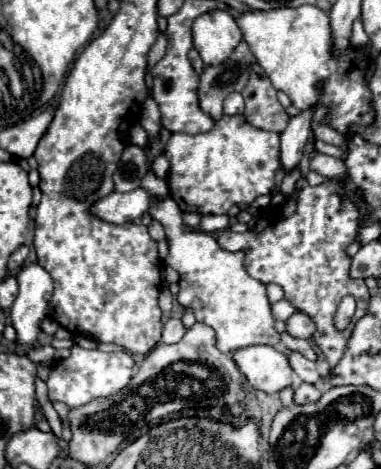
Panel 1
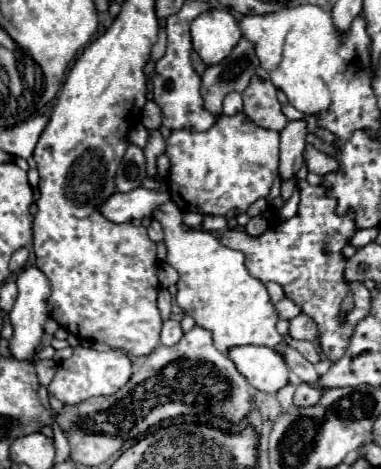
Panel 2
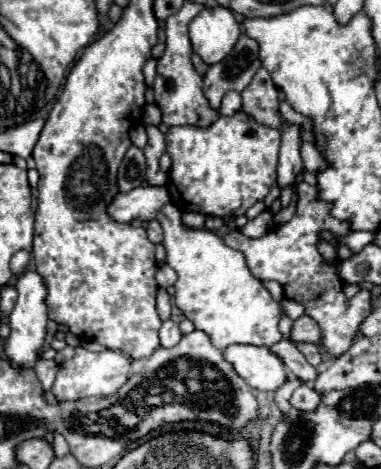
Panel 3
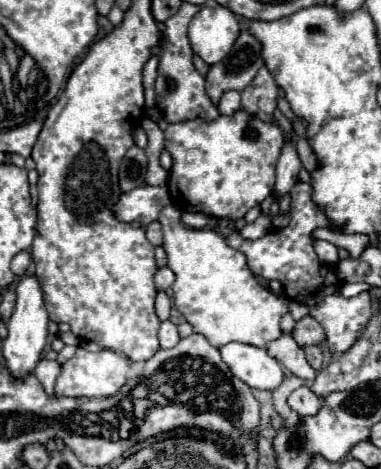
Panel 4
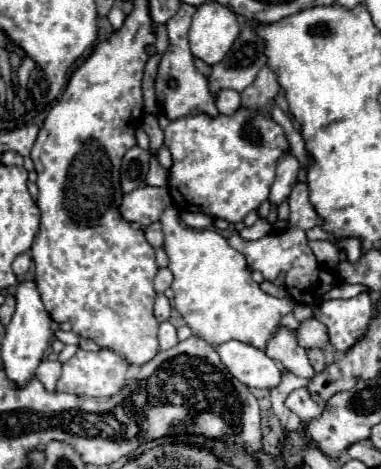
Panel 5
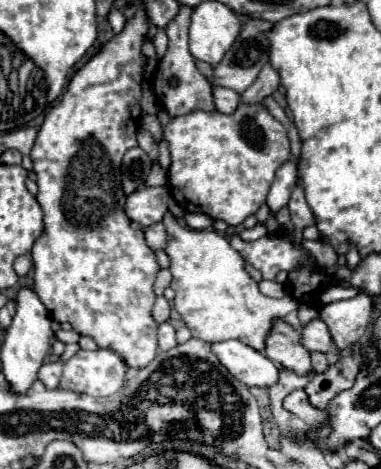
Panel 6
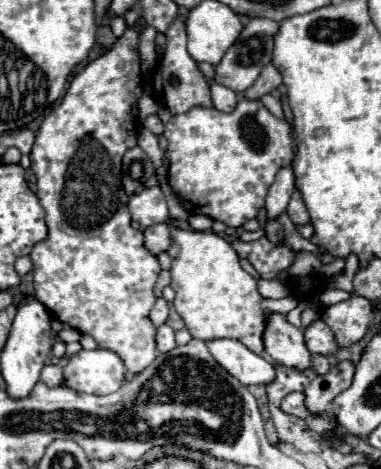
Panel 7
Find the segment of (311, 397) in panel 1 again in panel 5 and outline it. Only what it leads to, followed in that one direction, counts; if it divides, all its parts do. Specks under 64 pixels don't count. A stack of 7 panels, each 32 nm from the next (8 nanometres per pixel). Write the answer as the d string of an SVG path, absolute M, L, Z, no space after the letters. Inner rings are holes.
M306 388L294 390L294 392L286 398L284 404L286 404L288 410L292 410L294 414L298 414L300 420L304 420L304 422L314 420L314 418L320 418L320 412L324 410L320 404L316 404L316 402L310 398L310 394L308 394Z

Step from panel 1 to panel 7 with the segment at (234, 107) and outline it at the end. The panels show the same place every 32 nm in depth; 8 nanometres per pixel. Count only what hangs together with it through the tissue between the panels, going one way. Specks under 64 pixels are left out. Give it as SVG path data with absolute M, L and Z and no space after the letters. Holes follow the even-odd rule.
M210 80L210 94L212 94L214 108L220 112L232 112L238 102L236 92L232 92L230 88L224 88L222 84L216 84L214 80Z

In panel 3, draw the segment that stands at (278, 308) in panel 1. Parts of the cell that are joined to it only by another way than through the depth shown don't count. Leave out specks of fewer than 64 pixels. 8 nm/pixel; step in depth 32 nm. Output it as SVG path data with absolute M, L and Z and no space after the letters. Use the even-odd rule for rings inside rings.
M284 298L282 306L284 306L284 314L288 314L292 320L296 320L296 318L300 318L304 314L304 306L298 304L298 302L294 302L294 300L286 300Z

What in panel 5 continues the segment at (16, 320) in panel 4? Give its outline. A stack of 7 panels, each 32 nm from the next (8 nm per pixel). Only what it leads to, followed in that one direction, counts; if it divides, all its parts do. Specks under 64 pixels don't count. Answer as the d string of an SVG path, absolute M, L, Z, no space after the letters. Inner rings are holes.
M22 282L16 290L16 312L6 326L6 334L2 340L2 362L6 376L16 384L16 388L24 388L36 374L36 368L44 360L44 354L48 352L52 330L50 330L50 316L40 300L40 294L36 290L34 282Z

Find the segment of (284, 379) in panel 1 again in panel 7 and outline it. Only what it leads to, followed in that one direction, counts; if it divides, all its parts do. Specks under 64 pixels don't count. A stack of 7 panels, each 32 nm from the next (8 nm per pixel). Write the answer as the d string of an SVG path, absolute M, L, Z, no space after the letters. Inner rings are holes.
M216 338L208 340L208 350L214 360L242 384L270 384L276 378L276 370L272 362L266 362L258 354L250 352L244 344L232 338Z

